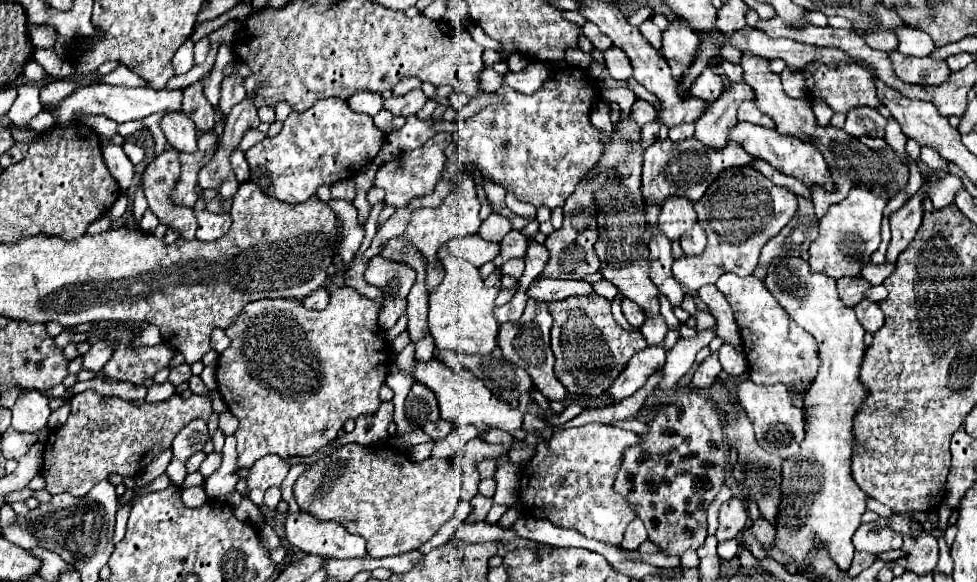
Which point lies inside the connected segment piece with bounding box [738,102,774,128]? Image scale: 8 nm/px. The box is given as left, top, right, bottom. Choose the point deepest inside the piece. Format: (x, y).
(748, 111)

